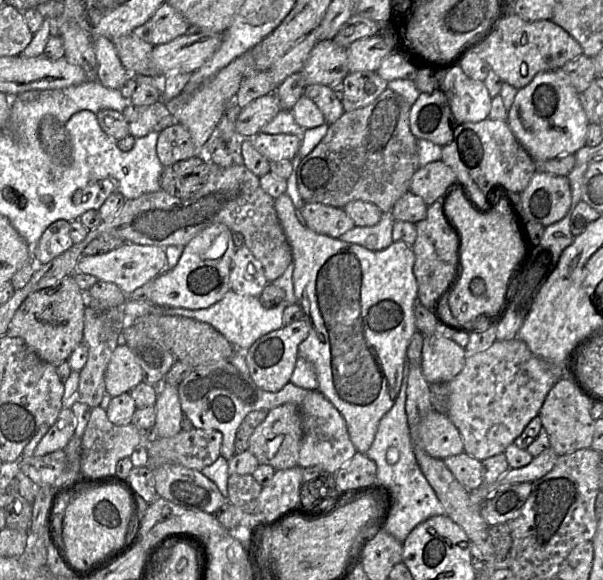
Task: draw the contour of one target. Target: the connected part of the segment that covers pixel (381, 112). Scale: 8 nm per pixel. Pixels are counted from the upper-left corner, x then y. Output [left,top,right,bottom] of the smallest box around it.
[296,88,420,213]

